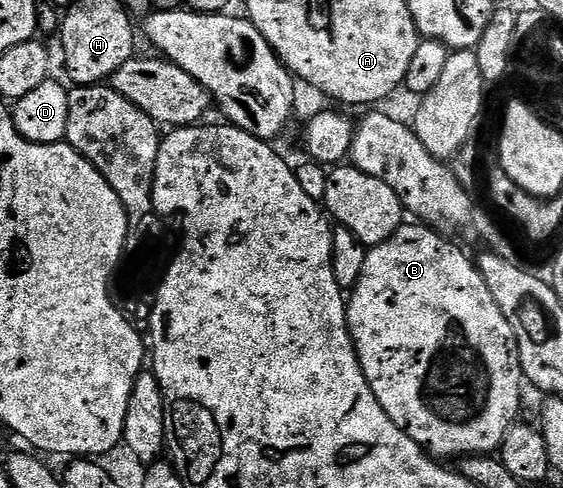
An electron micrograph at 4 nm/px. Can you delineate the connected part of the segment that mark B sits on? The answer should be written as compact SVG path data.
M403 224L391 238L384 240L384 244L367 249L362 275L349 295L346 319L354 341L353 345L362 364L362 371L372 392L376 392L376 400L380 400L384 412L388 412L388 416L409 438L421 444L423 450L442 460L447 460L446 458L461 460L471 454L494 454L501 451L506 433L519 421L518 413L522 410L524 375L514 329L512 324L508 324L504 312L500 312L492 292L488 292L488 284L472 258L470 262L469 256L460 247L453 246L449 242L451 239L443 236L439 231L425 224L414 225L418 226Z

